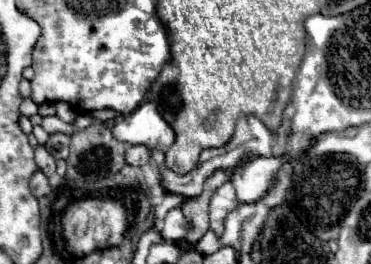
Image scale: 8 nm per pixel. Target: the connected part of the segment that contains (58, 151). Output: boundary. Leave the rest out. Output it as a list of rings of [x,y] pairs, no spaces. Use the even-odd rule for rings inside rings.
[[[52,134],[50,140],[46,142],[48,152],[58,160],[58,158],[66,158],[68,156],[68,146],[70,146],[70,136],[68,134]]]

